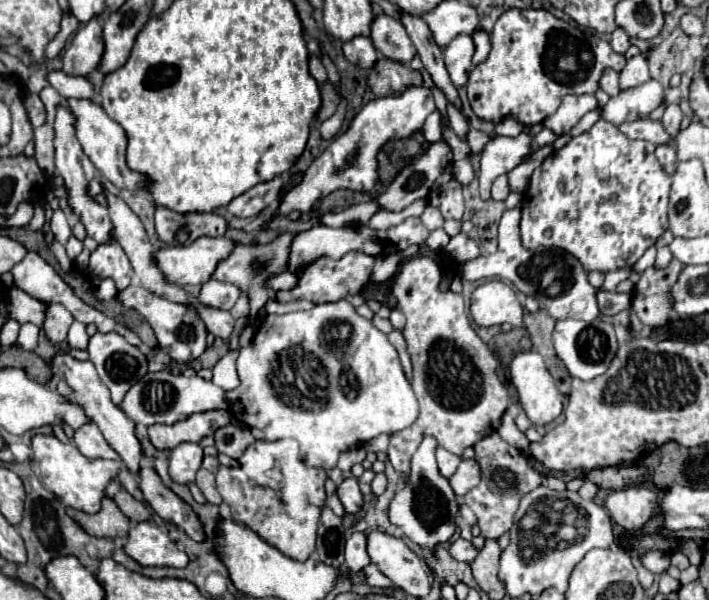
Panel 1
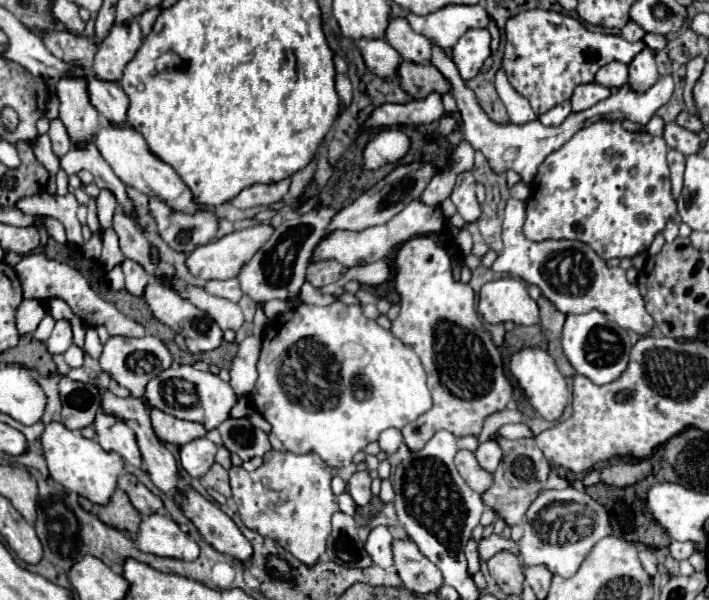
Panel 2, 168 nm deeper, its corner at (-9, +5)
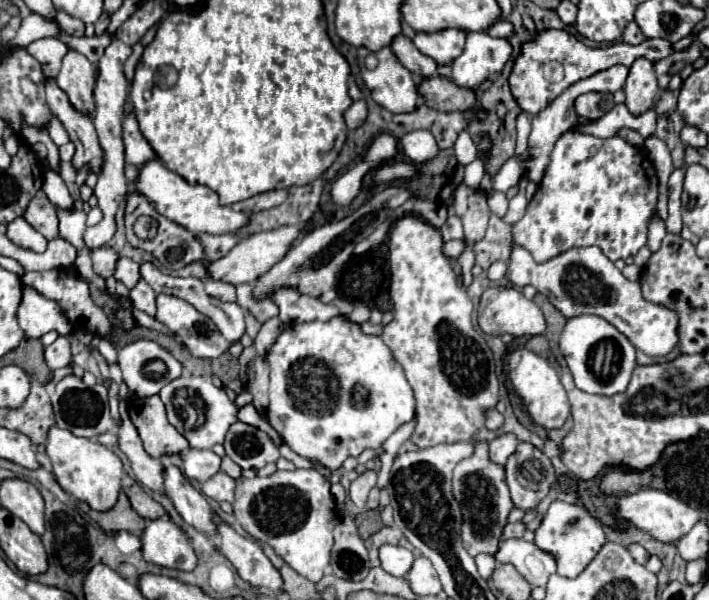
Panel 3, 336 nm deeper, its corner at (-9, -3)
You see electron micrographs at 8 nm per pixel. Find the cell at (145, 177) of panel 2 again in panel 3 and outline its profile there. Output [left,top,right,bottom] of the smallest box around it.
[134,159,248,235]

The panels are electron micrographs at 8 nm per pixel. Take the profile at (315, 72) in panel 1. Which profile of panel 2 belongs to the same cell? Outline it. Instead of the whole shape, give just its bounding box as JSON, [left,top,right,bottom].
[336,75,352,107]

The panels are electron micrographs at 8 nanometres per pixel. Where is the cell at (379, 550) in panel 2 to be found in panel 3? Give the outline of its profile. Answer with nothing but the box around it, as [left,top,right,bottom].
[378,545,414,577]

